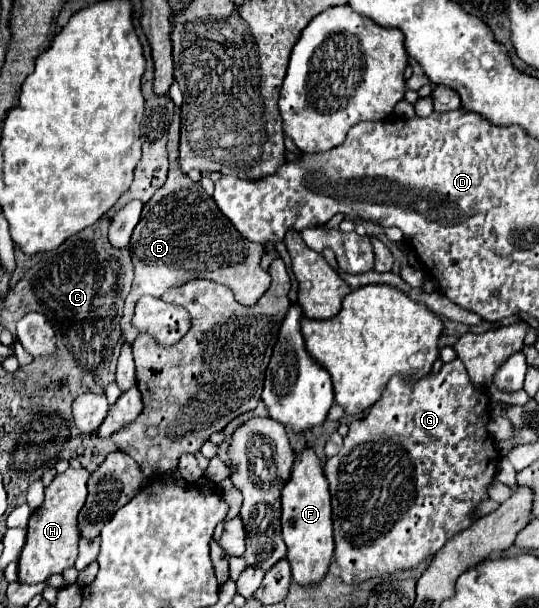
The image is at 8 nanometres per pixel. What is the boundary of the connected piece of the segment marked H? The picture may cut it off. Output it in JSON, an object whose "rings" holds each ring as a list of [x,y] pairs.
{"rings":[[[69,467],[65,473],[57,473],[51,485],[45,487],[45,501],[39,509],[33,511],[27,527],[27,543],[19,557],[19,583],[35,585],[43,583],[49,575],[61,573],[67,567],[73,567],[77,559],[77,543],[79,543],[79,529],[77,529],[77,515],[87,499],[87,479],[89,471],[79,467]]]}

